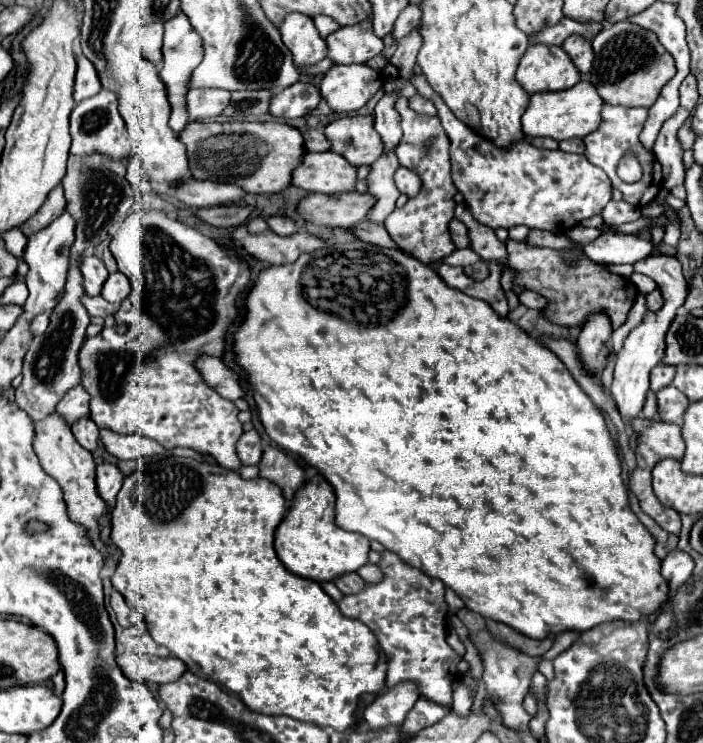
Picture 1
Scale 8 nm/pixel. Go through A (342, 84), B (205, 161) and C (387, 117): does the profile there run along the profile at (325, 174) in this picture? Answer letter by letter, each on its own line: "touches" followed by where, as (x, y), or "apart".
A: apart
B: touches (295, 168)
C: apart

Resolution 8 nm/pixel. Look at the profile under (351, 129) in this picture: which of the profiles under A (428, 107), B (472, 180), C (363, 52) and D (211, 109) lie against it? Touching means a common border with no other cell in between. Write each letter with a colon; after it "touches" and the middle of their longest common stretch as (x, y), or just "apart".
A: apart
B: apart
C: apart
D: apart

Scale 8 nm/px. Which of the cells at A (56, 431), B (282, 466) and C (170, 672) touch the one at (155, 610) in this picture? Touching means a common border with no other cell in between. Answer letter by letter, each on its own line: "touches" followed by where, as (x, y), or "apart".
A: touches (118, 556)
B: touches (275, 484)
C: touches (180, 660)

